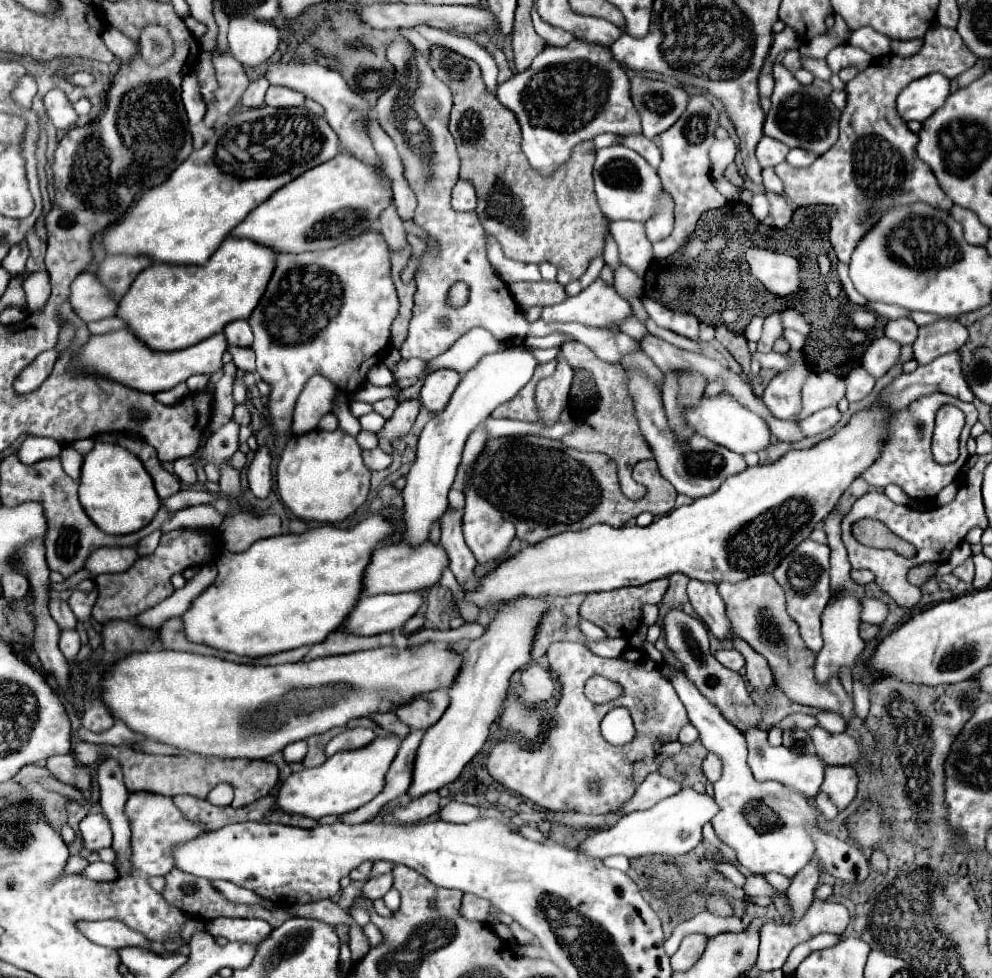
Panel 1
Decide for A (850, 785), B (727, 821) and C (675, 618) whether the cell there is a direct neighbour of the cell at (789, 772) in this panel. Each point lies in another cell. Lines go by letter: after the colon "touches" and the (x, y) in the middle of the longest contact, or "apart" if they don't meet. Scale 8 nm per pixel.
A: touches (822, 780)
B: touches (767, 780)
C: touches (749, 727)

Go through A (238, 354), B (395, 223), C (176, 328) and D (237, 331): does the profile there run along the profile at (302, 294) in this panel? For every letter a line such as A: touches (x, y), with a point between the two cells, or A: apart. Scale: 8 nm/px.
A: touches (255, 357)
B: touches (384, 238)
C: touches (265, 286)
D: touches (252, 332)

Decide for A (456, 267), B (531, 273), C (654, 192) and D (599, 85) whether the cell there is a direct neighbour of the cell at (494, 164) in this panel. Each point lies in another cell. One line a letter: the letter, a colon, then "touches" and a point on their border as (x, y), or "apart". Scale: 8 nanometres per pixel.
A: touches (480, 222)
B: touches (509, 257)
C: touches (594, 190)
D: touches (521, 137)

